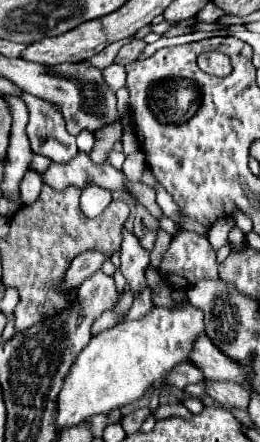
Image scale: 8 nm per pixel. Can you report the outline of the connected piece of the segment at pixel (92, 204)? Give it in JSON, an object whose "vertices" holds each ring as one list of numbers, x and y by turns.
{"vertices":[[91,185,81,191,81,211,87,217,101,215,109,203,111,203,111,191,107,191,103,187]]}

